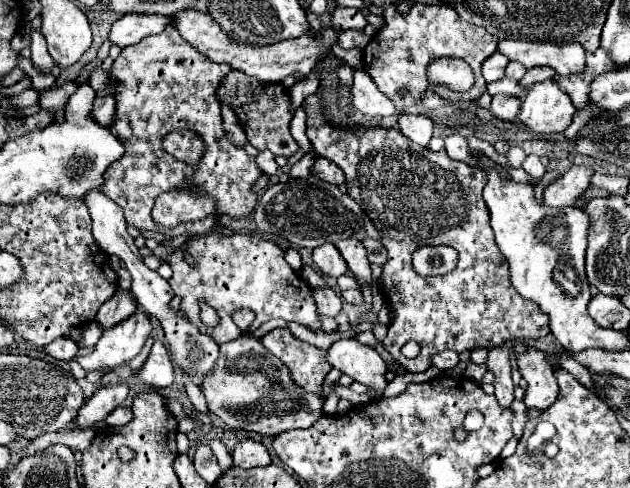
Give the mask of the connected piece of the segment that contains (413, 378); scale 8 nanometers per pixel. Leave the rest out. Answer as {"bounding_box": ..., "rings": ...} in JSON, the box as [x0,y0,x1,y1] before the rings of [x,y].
{"bounding_box":[380,367,442,399],"rings":[[[430,367],[426,373],[406,372],[403,375],[397,375],[391,382],[389,382],[380,399],[395,397],[406,389],[408,383],[430,381],[434,379],[434,377],[438,377],[440,373],[442,373],[440,369],[434,369],[434,367]]]}

